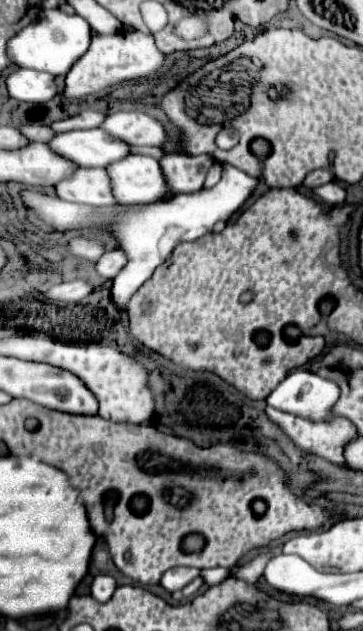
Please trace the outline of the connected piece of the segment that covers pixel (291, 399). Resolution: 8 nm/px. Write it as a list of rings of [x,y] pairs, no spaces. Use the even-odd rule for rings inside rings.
[[[310,370],[290,372],[266,398],[270,406],[310,420],[324,420],[334,400],[338,400],[338,386]]]

